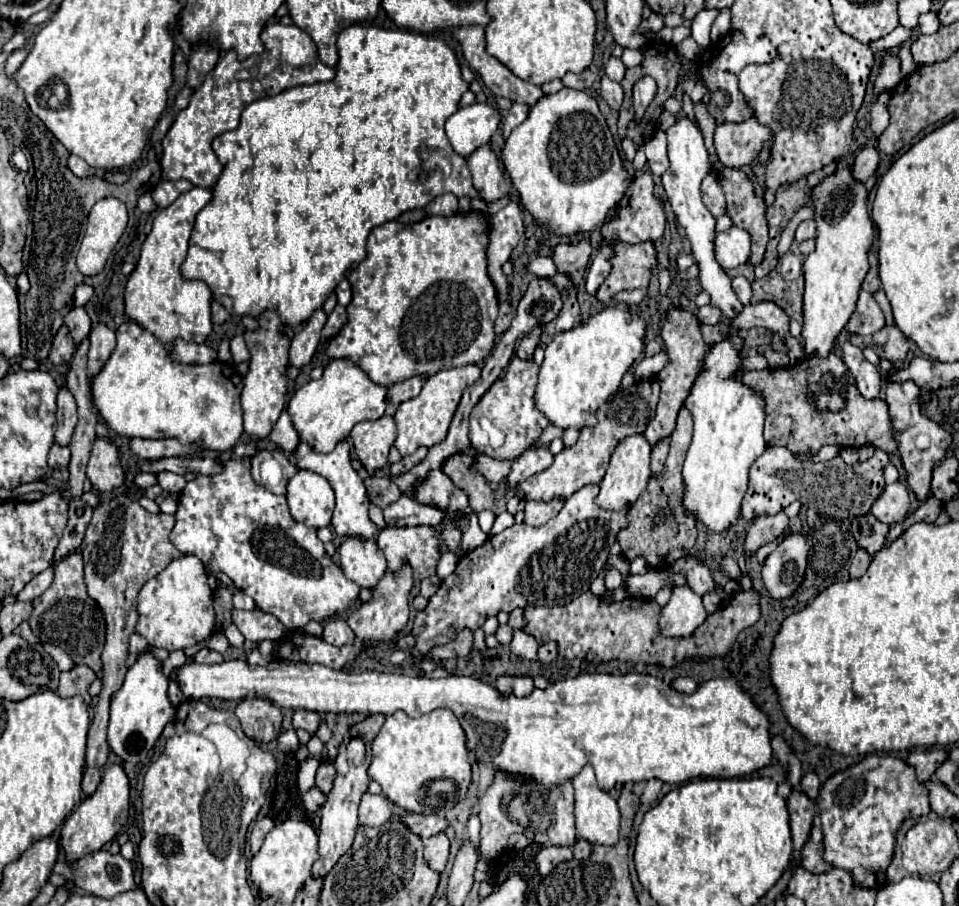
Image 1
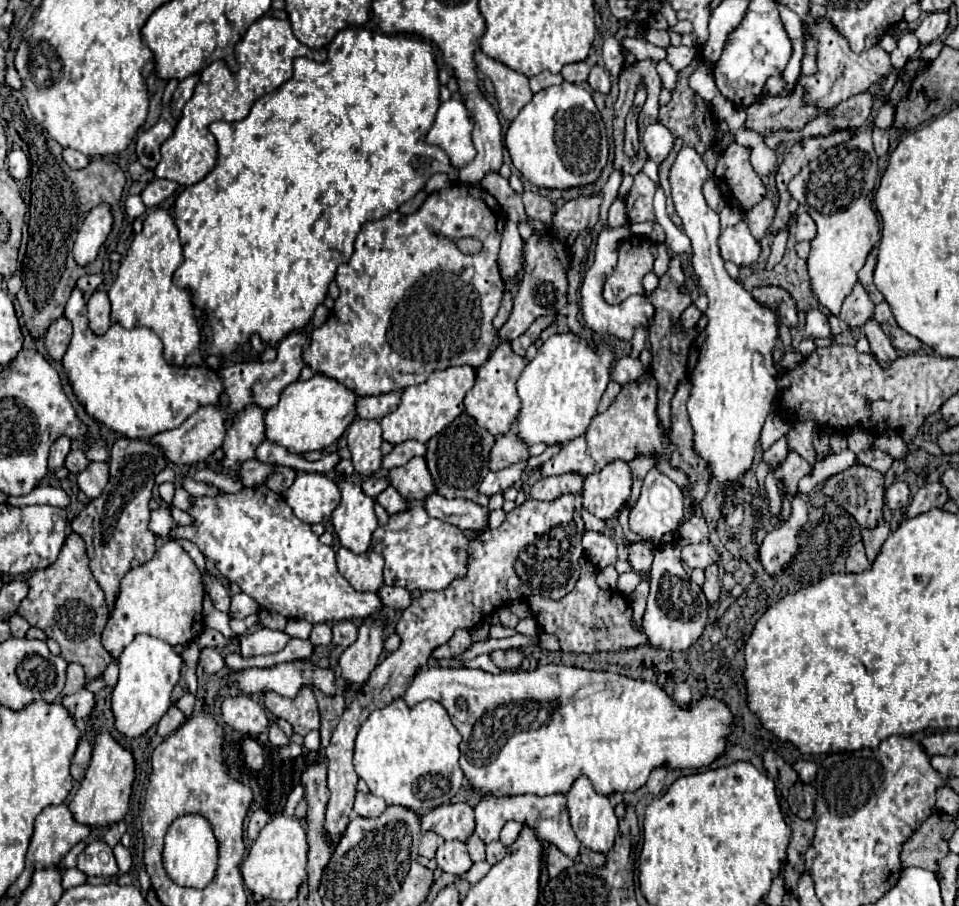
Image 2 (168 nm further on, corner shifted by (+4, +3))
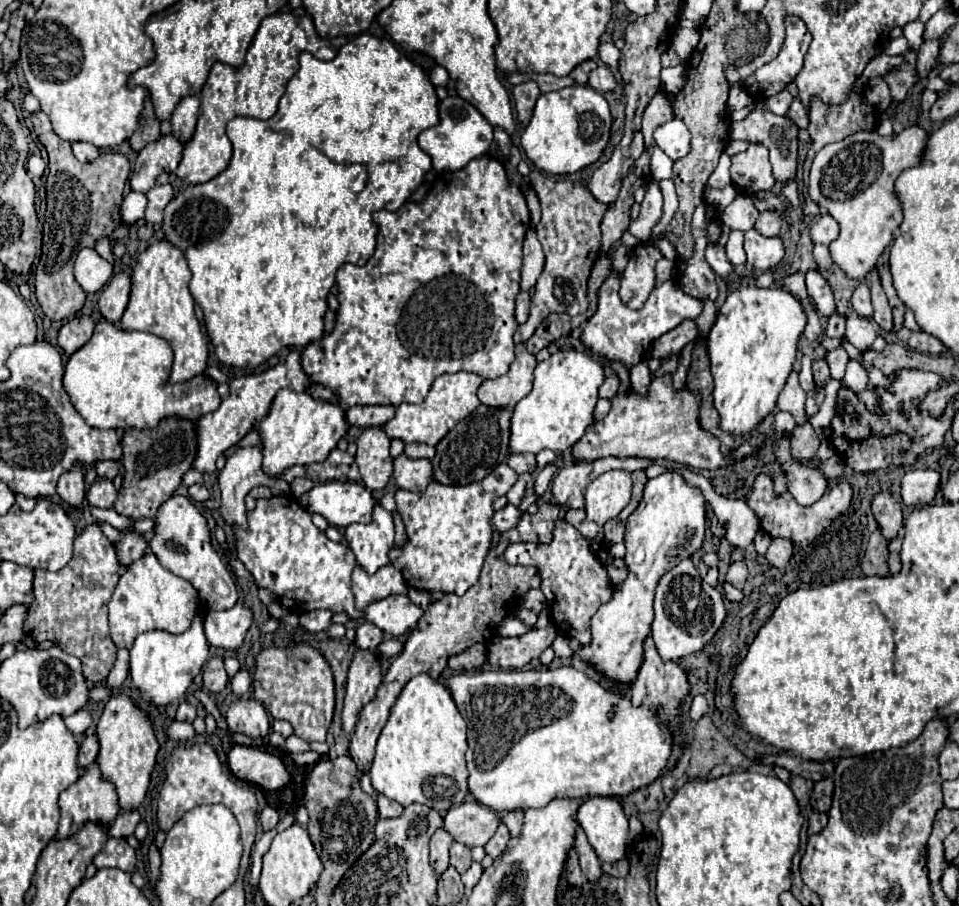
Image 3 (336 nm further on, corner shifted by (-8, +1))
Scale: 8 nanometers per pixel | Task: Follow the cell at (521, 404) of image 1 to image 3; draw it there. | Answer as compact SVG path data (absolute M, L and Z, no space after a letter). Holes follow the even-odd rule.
M524 344L516 346L516 360L512 362L508 374L484 380L478 398L486 406L516 406L532 390L532 372L536 366L536 358L526 350Z

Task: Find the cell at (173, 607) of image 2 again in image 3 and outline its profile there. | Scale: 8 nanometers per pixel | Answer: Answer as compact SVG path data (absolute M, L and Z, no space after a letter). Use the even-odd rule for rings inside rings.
M148 550L140 560L126 566L114 594L108 602L110 608L110 636L118 648L130 648L134 638L146 630L170 630L180 634L190 626L190 618L200 610L200 598L194 586L184 578L162 568L158 558Z

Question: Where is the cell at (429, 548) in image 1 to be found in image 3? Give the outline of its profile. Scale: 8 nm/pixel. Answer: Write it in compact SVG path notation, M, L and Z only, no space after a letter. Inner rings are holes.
M498 464L484 480L466 486L446 486L436 480L420 494L410 490L398 490L396 510L406 526L408 544L404 548L392 548L390 560L408 582L408 586L426 592L452 592L464 596L466 590L478 582L484 558L492 544L492 502L504 496L518 480L516 472L508 464Z

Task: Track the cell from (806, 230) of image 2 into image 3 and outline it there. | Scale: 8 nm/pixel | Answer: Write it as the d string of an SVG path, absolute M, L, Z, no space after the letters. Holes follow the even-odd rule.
M830 214L820 216L818 222L816 222L816 224L812 226L812 230L810 230L812 240L814 240L816 244L826 244L826 246L828 246L832 240L838 238L838 232L840 232L838 222L836 222Z

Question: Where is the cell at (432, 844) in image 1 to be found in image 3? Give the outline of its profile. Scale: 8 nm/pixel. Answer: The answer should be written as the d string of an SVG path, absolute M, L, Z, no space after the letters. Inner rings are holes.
M438 828L430 840L430 862L438 874L442 874L450 866L448 850L450 850L452 842L454 842L452 836L444 828Z

